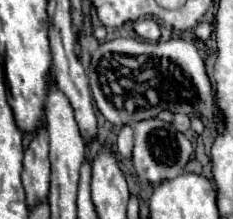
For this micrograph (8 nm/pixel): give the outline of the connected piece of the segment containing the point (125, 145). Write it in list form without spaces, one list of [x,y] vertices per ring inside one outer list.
[[[124,125],[120,135],[118,135],[118,149],[120,149],[122,157],[126,157],[126,159],[132,157],[132,143],[134,143],[134,139],[132,139],[132,127]]]

